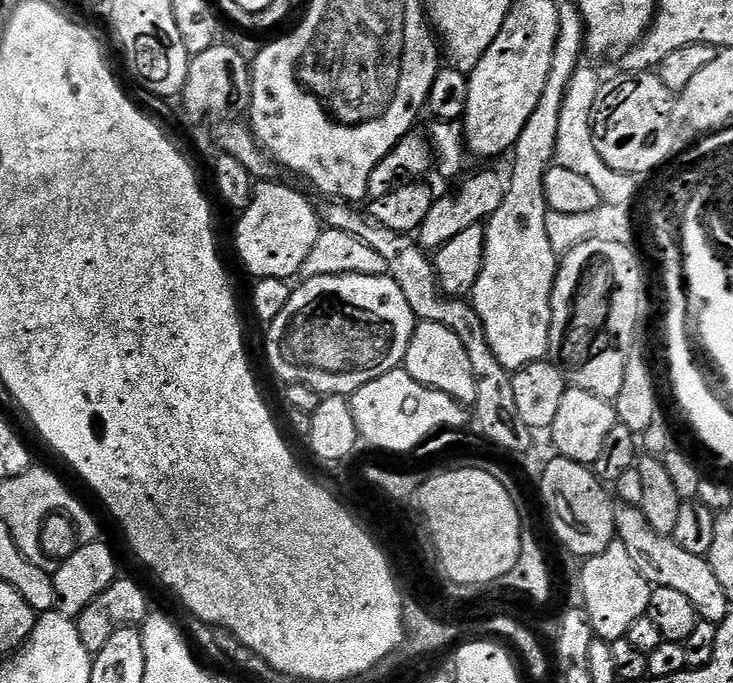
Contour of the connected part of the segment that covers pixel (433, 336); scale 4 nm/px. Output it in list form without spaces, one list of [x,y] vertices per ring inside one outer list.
[[[433,321],[417,323],[414,334],[410,338],[410,346],[406,350],[403,369],[422,386],[430,386],[434,390],[442,390],[442,394],[450,394],[459,404],[472,406],[476,403],[476,384],[470,357],[462,341],[452,328]]]

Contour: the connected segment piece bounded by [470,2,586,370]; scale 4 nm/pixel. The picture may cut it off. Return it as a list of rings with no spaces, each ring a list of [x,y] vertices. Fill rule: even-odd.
[[[561,3],[560,10],[560,37],[556,43],[556,53],[552,59],[552,69],[550,70],[550,79],[546,82],[546,90],[542,94],[542,98],[538,102],[538,106],[534,110],[534,114],[530,114],[530,118],[526,122],[526,130],[522,130],[522,134],[518,138],[514,149],[512,160],[512,177],[507,177],[506,198],[502,198],[502,206],[498,206],[498,210],[486,222],[486,231],[484,233],[484,265],[482,266],[482,274],[478,274],[478,282],[474,286],[474,290],[470,294],[470,303],[476,308],[482,325],[485,326],[486,338],[489,340],[490,348],[498,358],[498,362],[504,368],[515,370],[517,368],[525,368],[534,362],[545,359],[549,355],[548,347],[550,346],[550,326],[552,325],[552,291],[554,290],[554,282],[556,281],[556,269],[558,267],[558,254],[550,246],[550,237],[546,235],[546,218],[549,214],[548,203],[546,202],[546,194],[544,193],[544,179],[549,168],[553,167],[556,159],[556,143],[558,142],[558,120],[561,117],[563,99],[566,98],[567,87],[570,86],[571,78],[575,74],[576,68],[582,64],[582,59],[586,52],[584,42],[584,19],[580,16],[580,10],[575,3]]]

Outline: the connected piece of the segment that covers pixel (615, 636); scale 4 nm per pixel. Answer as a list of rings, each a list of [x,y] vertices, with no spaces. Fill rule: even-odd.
[[[618,539],[602,550],[602,554],[587,557],[583,564],[584,569],[580,572],[580,592],[584,595],[582,606],[588,612],[593,633],[609,642],[627,637],[630,626],[648,614],[653,585],[640,573],[638,566],[634,566],[634,558],[630,558],[626,546],[622,546]]]

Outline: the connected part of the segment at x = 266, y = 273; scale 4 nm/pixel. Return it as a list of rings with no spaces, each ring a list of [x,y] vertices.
[[[260,182],[255,185],[250,206],[239,213],[240,221],[236,224],[236,252],[252,278],[291,281],[292,275],[295,277],[306,262],[306,254],[314,250],[314,242],[318,242],[322,231],[322,220],[317,209],[316,212],[312,209],[311,202],[302,193],[276,183]]]

